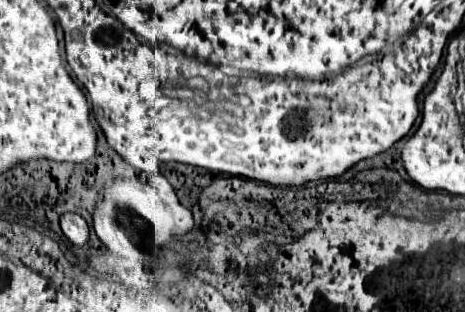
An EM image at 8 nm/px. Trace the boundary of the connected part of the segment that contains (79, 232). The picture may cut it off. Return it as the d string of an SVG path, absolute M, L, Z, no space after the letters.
M64 213L62 219L60 219L60 225L62 225L62 231L70 239L72 245L76 245L76 247L86 247L88 245L88 241L90 241L90 227L80 215Z

